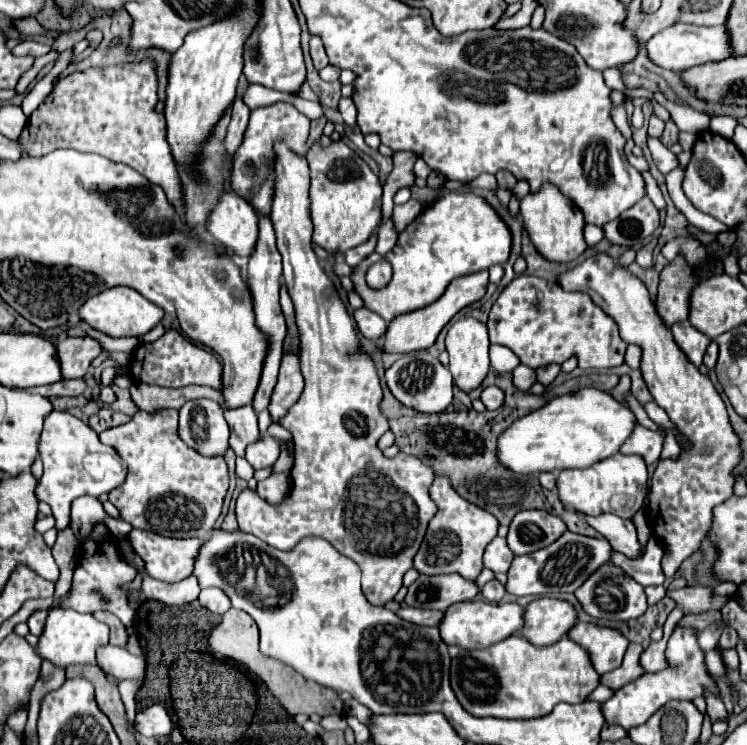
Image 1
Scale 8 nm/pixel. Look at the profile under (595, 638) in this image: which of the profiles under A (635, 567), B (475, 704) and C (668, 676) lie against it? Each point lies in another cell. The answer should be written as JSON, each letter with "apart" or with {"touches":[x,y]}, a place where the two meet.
{"A":"apart","B":{"touches":[587,653]},"C":"apart"}

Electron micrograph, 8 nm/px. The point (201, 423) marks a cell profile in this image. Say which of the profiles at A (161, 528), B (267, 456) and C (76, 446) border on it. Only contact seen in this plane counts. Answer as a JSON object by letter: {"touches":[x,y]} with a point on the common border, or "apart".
{"A":{"touches":[191,446]},"B":"apart","C":"apart"}

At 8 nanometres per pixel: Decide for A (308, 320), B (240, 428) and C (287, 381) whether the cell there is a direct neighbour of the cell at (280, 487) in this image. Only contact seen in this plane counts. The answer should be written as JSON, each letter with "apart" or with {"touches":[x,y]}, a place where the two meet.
{"A":{"touches":[282,499]},"B":"apart","C":"apart"}

